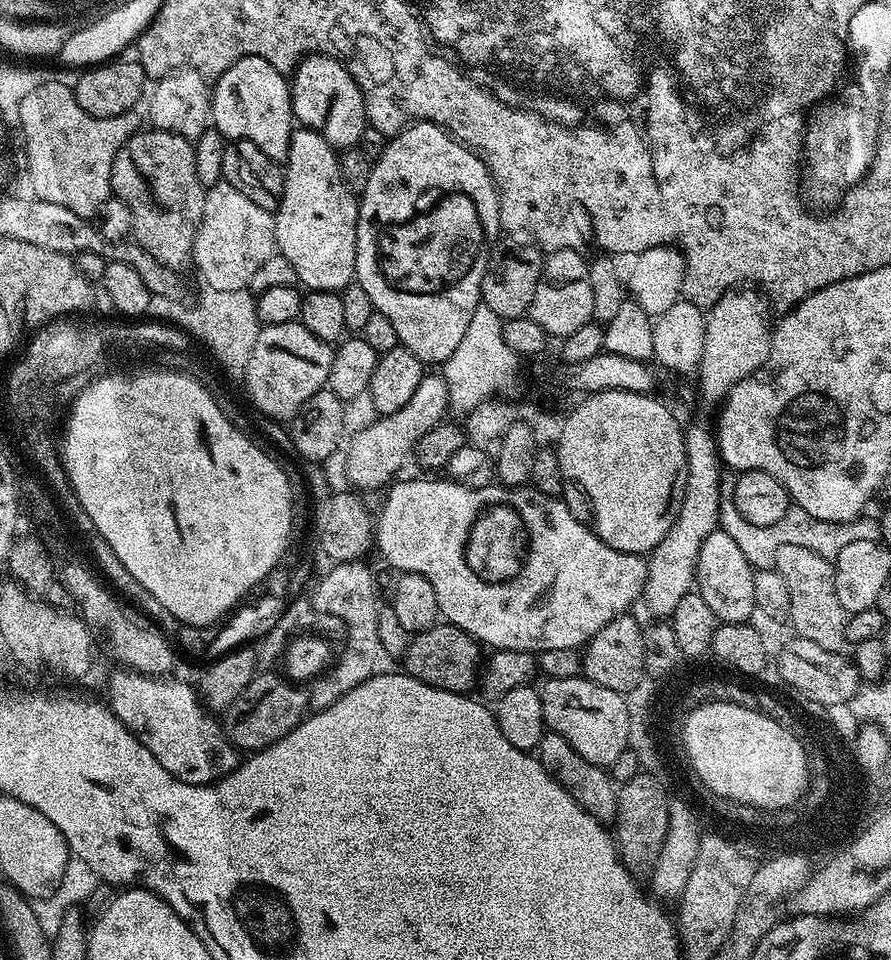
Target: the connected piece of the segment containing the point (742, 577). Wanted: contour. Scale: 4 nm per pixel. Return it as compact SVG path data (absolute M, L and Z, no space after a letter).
M717 530L702 542L698 554L698 566L696 567L695 591L706 598L706 606L714 610L717 621L722 624L747 624L752 619L757 608L754 598L754 571L742 549L730 538L730 534L723 530Z

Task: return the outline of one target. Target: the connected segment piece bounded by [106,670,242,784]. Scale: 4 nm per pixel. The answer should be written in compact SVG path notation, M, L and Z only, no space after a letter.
M119 671L108 680L108 707L140 739L142 746L146 746L146 750L170 770L175 780L213 784L241 763L241 753L228 741L223 723L209 711L193 685L191 688L184 680L172 680L171 675Z

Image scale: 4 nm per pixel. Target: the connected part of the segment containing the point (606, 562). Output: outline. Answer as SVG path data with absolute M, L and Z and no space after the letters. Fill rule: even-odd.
M451 478L444 480L404 480L393 483L387 489L382 503L378 509L378 519L374 524L374 544L384 555L384 560L390 567L396 568L397 573L413 572L422 574L430 586L434 586L434 598L438 598L440 616L447 623L458 626L463 632L469 632L481 645L489 649L505 648L506 650L522 650L539 654L546 650L566 650L567 648L580 648L587 645L602 626L614 622L614 618L625 615L632 603L639 601L644 595L646 578L648 577L648 561L644 556L630 554L622 550L614 550L602 542L588 529L588 527L574 516L566 506L566 502L560 496L551 496L545 492L539 492L535 486L521 486L518 488L505 488L499 482L493 482L481 488L471 488L458 483ZM528 568L556 568L552 576L543 576L542 573L528 572Z

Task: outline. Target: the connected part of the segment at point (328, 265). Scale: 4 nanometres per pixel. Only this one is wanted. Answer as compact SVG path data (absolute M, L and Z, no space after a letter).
M303 126L297 127L290 138L288 159L283 165L283 169L284 193L282 194L282 202L274 213L276 217L276 251L281 252L290 261L290 266L294 266L296 279L305 289L313 292L340 292L347 284L353 283L356 278L356 227L358 226L358 210L360 206L357 193L352 192L346 182L343 181L342 170L340 169L340 157L337 149L333 148L330 142L326 142L326 138L322 138L322 134L318 134L314 130Z

